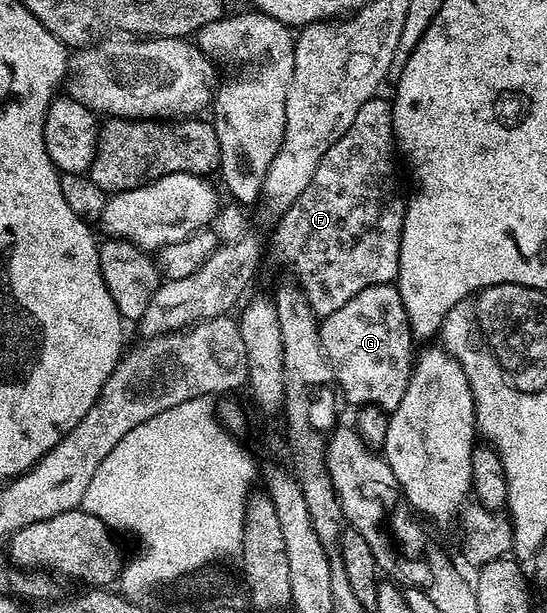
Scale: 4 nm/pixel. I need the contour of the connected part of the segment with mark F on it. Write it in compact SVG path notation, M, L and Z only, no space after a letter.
M376 95L368 103L364 103L364 107L360 107L360 111L356 111L356 119L352 119L352 127L348 127L345 135L336 143L332 143L332 147L328 147L324 159L320 159L320 167L316 167L316 175L312 175L312 183L308 183L308 187L304 187L304 192L300 195L300 199L296 199L296 203L292 203L292 207L288 207L285 215L278 218L276 222L278 230L274 233L274 241L278 244L279 251L286 253L287 263L294 268L294 273L298 276L295 277L297 284L301 285L305 291L312 311L320 319L332 315L332 311L340 311L340 307L344 307L344 303L348 303L348 299L360 295L360 291L364 291L368 286L389 285L398 276L400 239L402 238L402 228L404 227L406 201L404 197L398 194L398 177L394 174L394 153L396 157L394 110L387 98L385 101L382 95Z

